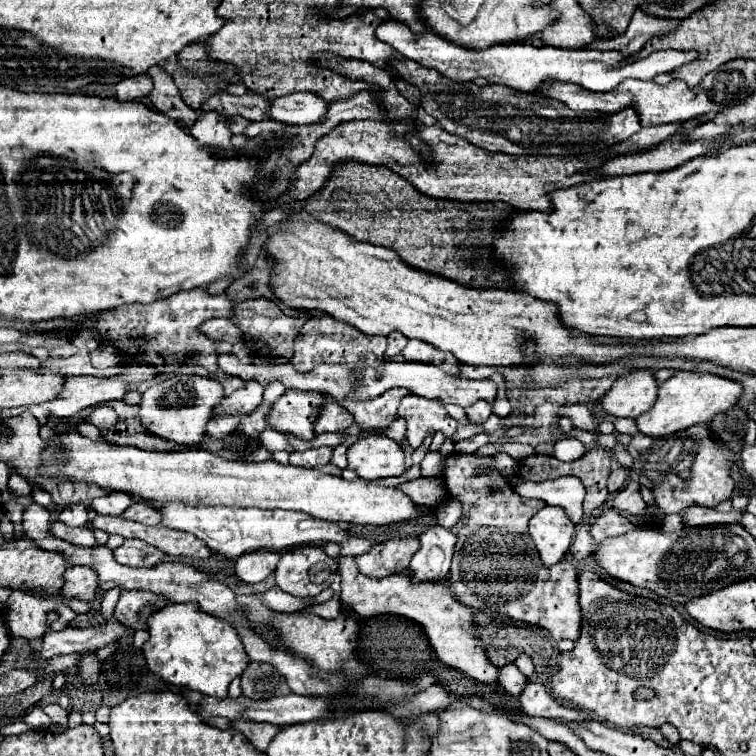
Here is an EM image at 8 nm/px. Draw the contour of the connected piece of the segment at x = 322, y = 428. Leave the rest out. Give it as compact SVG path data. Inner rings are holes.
M335 401L327 403L321 411L321 417L315 423L315 433L325 433L325 431L343 431L347 429L347 423L341 423L341 411L343 407Z

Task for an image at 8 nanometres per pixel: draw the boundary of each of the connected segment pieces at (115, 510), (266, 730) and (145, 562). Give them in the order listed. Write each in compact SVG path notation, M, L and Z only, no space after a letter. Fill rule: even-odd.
M109 493L109 495L103 495L99 499L95 499L91 503L91 509L99 511L99 513L105 513L105 515L123 515L125 509L129 505L137 503L137 499L133 499L133 495L125 495L125 493Z
M247 719L231 721L231 727L241 731L259 751L267 751L269 741L277 733L277 725L271 725L271 723L253 723L253 721L247 721Z
M125 539L123 545L113 551L113 555L117 563L127 567L155 567L157 563L169 559L161 549L151 547L141 539Z

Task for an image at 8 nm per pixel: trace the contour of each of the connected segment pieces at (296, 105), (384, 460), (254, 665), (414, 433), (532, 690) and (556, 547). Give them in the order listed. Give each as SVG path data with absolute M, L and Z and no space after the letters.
M291 93L271 101L269 117L289 125L309 125L317 123L317 119L325 115L325 107L329 107L329 101L321 99L319 95Z
M367 435L347 449L347 469L363 479L393 477L405 471L405 455L399 443L385 435Z
M251 661L243 671L241 691L245 697L251 699L271 699L271 697L281 697L291 693L285 679L275 667L257 661Z
M419 395L403 397L397 415L407 419L407 439L411 449L417 449L429 431L441 431L447 439L451 439L457 431L457 421L447 415L443 405L421 399Z
M527 681L517 699L519 699L521 709L523 709L525 715L561 719L561 721L585 721L585 719L591 719L587 713L583 713L579 709L569 709L569 707L559 705L541 683Z
M545 505L529 521L529 535L541 555L541 561L551 567L569 549L575 537L575 523L567 517L565 509Z

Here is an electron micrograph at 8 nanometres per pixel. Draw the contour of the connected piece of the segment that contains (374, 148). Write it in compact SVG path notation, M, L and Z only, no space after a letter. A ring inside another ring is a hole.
M371 119L369 121L345 121L345 123L339 123L331 133L321 137L315 145L315 153L305 163L301 163L301 167L297 167L297 171L289 183L289 195L297 201L311 197L317 189L321 189L327 183L333 169L337 169L341 163L351 161L351 159L361 161L361 163L371 163L371 165L385 165L391 171L395 171L397 175L405 177L409 183L413 183L423 195L431 195L437 199L455 199L455 201L505 201L521 211L533 211L533 209L549 211L551 203L549 203L547 193L595 179L595 177L585 177L583 171L597 167L605 161L605 159L577 161L577 159L569 159L569 157L529 157L529 155L515 157L515 155L507 155L507 153L493 153L493 151L487 151L487 149L481 149L481 147L469 143L463 137L443 131L439 125L409 127L407 123L383 123L383 121L371 121ZM409 131L417 132L422 142L429 147L429 157L433 161L425 161L417 151L413 150L405 138Z

